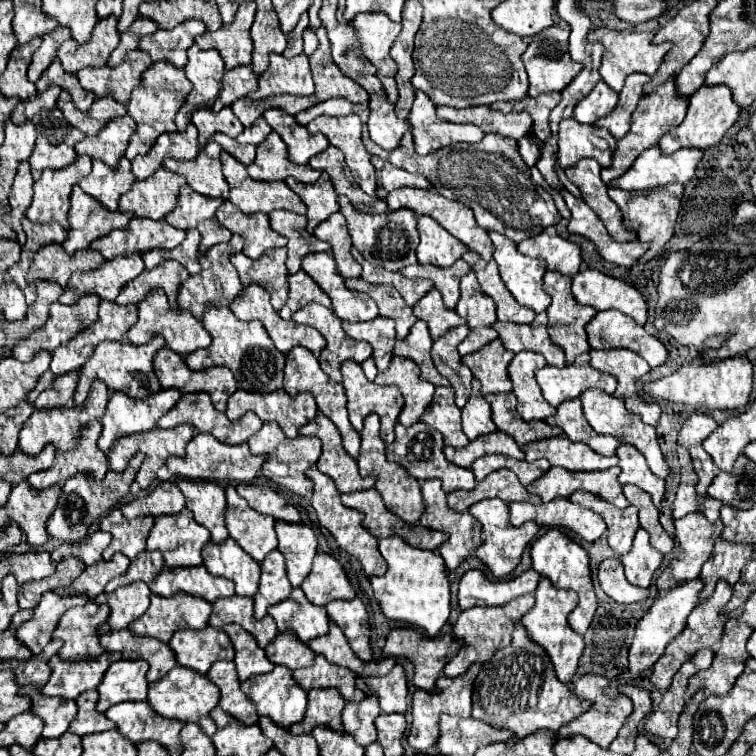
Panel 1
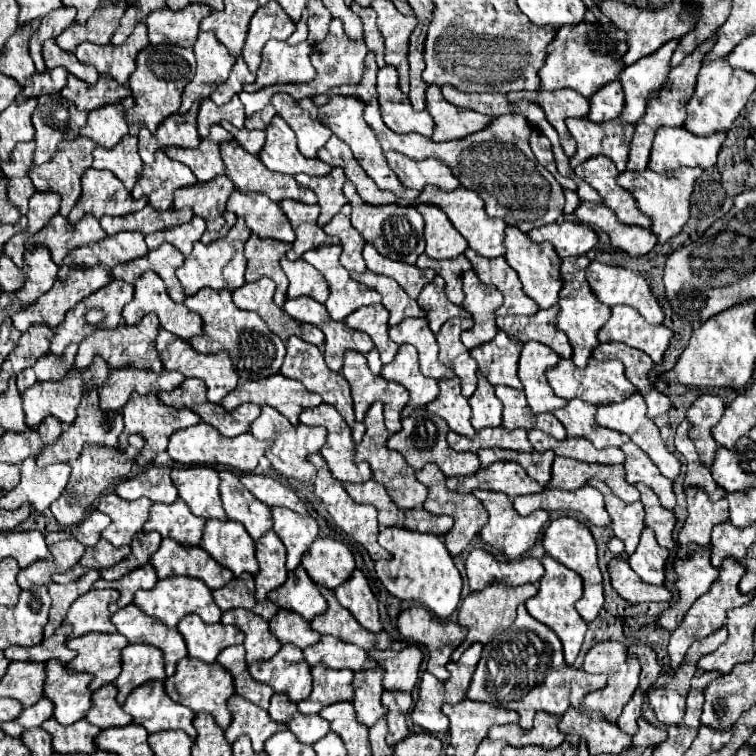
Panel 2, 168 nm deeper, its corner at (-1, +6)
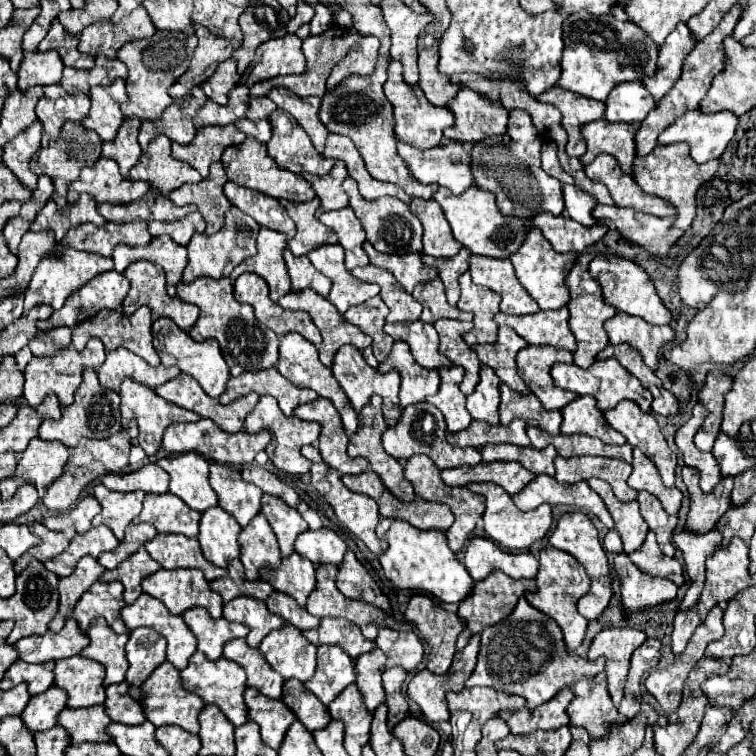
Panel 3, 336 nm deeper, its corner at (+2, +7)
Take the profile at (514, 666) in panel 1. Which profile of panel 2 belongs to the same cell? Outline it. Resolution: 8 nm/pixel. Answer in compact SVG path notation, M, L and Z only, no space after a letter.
M519 605L515 623L497 639L485 645L481 661L471 679L467 699L483 701L501 709L519 713L519 727L531 729L537 711L563 715L569 707L581 709L587 693L605 687L605 677L589 675L583 669L565 665L559 637L539 621L535 621L525 605Z

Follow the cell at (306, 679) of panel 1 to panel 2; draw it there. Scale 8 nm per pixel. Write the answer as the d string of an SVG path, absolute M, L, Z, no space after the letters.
M323 635L321 641L313 645L313 649L303 649L303 655L311 667L325 665L331 669L351 669L353 673L357 673L373 665L373 661L369 661L367 653L361 647L345 645L331 635Z

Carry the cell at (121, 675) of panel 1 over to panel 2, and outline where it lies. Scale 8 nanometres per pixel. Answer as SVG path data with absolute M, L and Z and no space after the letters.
M127 645L121 651L121 675L115 679L115 687L119 689L115 701L123 705L135 687L149 681L161 681L165 677L159 649L151 645Z

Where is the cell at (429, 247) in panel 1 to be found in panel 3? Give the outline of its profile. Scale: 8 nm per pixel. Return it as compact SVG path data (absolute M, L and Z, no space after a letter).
M412 198L410 210L420 218L424 226L424 254L434 258L452 258L460 252L462 244L454 240L450 224L434 200Z

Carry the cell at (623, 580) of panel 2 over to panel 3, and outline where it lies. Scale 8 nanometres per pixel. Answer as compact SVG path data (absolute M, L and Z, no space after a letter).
M628 554L616 556L614 570L622 582L622 604L628 612L636 612L676 598L678 586L674 586L666 578L640 572L640 568L628 558Z

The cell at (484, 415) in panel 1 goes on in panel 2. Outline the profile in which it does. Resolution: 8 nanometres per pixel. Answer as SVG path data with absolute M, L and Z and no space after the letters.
M477 373L479 383L477 391L469 397L471 405L471 425L479 431L485 427L499 427L501 425L501 401L495 397L493 385L483 377L483 373Z

